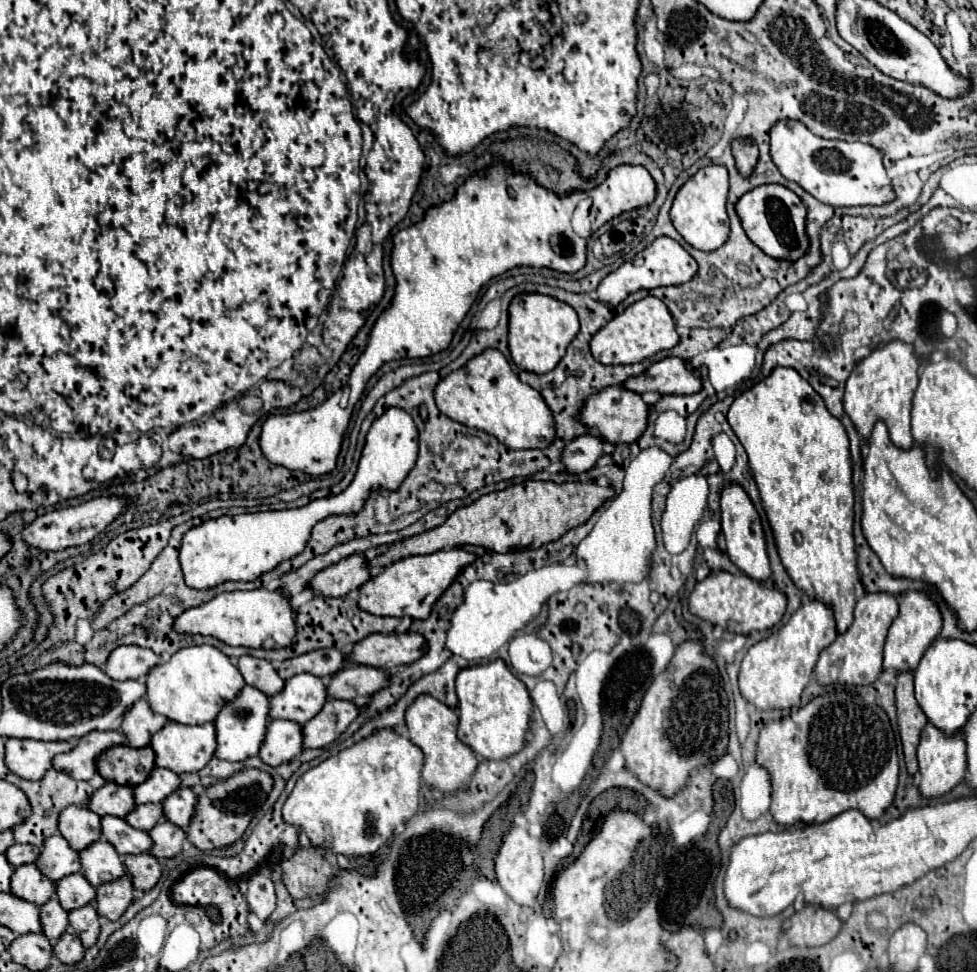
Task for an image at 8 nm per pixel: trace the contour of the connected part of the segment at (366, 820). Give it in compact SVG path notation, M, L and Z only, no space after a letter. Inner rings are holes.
M392 728L374 732L352 748L324 760L298 778L284 802L282 818L306 834L314 848L328 848L342 856L368 856L382 848L396 826L418 812L420 772L424 754Z

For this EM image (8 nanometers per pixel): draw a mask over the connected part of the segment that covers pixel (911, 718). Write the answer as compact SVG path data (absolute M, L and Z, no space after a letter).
M902 672L902 674L898 674L896 680L898 680L898 684L896 684L898 732L900 732L900 740L902 740L902 748L904 748L904 760L906 760L908 774L914 776L918 772L916 746L920 742L922 728L926 726L926 716L914 698L912 674Z

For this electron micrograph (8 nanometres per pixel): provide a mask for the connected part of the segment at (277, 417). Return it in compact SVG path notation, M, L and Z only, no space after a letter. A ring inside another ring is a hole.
M332 396L324 400L320 406L304 410L304 412L290 412L290 414L270 414L262 426L260 434L260 448L264 456L280 464L288 470L300 470L312 476L328 474L336 468L336 458L340 454L342 438L350 422L350 408L340 408L340 398Z

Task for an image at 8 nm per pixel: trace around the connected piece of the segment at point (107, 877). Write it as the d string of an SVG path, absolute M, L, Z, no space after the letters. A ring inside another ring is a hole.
M98 840L80 852L82 874L92 886L118 880L126 874L124 860L108 840Z

